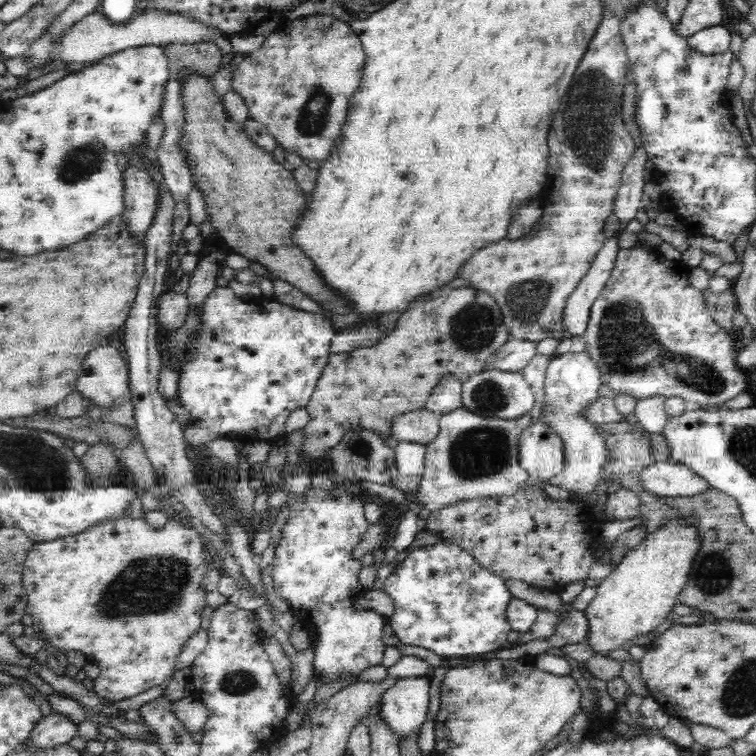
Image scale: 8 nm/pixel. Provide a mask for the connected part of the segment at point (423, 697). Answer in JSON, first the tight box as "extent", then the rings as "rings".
{"extent":[383,676,430,738],"rings":[[[422,676],[400,678],[383,694],[383,716],[400,738],[420,732],[428,715],[430,686]]]}

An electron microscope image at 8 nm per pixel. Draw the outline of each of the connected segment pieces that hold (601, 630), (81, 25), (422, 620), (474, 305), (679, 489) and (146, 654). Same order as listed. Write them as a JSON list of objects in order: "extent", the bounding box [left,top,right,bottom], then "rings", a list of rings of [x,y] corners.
[{"extent":[584,515,702,656],"rings":[[[676,515],[670,520],[662,523],[655,531],[647,533],[640,544],[630,548],[624,554],[624,558],[610,574],[604,578],[596,587],[597,593],[588,608],[584,610],[587,618],[587,630],[590,631],[589,640],[586,644],[598,656],[606,656],[612,650],[618,650],[628,645],[628,642],[640,635],[646,635],[659,624],[666,621],[668,614],[678,602],[678,594],[684,588],[690,577],[694,558],[697,557],[702,546],[700,531],[696,519]]]},{"extent":[56,8,221,63],"rings":[[[147,8],[141,14],[130,20],[128,23],[112,24],[105,19],[103,14],[93,12],[88,14],[76,22],[70,28],[70,32],[66,32],[66,36],[62,38],[62,42],[56,46],[60,51],[60,61],[64,63],[92,63],[102,60],[105,56],[114,54],[115,52],[142,45],[156,45],[163,47],[172,43],[202,43],[209,42],[219,38],[221,34],[210,32],[202,25],[190,20],[182,18],[175,14],[159,13],[157,10]]]},{"extent":[382,541,512,660],"rings":[[[438,541],[438,543],[433,545],[412,548],[412,550],[406,554],[406,558],[395,570],[394,575],[385,579],[382,589],[394,603],[393,615],[388,618],[387,622],[392,626],[396,638],[398,638],[400,643],[406,646],[420,646],[426,648],[438,657],[443,658],[443,660],[460,660],[462,658],[484,656],[508,646],[507,634],[512,630],[510,625],[506,622],[505,608],[506,603],[512,598],[510,591],[506,588],[506,585],[503,583],[503,579],[500,576],[494,574],[490,569],[483,567],[476,561],[476,559],[474,559],[473,554],[466,552],[466,550],[462,549],[462,547],[456,543]]]},{"extent":[297,287,510,461],"rings":[[[472,287],[450,288],[434,294],[426,301],[417,301],[402,312],[395,329],[375,346],[330,354],[316,390],[306,406],[310,420],[304,426],[302,444],[297,447],[299,458],[320,461],[326,457],[327,448],[338,444],[348,434],[347,430],[354,427],[380,432],[387,444],[394,448],[398,441],[390,437],[388,422],[391,418],[395,414],[424,407],[430,389],[440,375],[452,373],[464,383],[480,374],[488,358],[509,339],[509,331],[510,328],[503,325],[503,316],[496,300],[482,290]]]},{"extent":[638,461,709,497],"rings":[[[655,461],[638,473],[639,485],[650,494],[658,497],[692,496],[705,491],[709,486],[693,470],[683,464],[664,466]]]},{"extent":[13,514,208,701],"rings":[[[130,514],[124,518],[118,518],[114,522],[106,522],[106,524],[98,524],[85,533],[76,534],[62,539],[56,539],[50,542],[34,543],[30,550],[26,553],[24,566],[22,571],[22,586],[26,591],[25,614],[29,619],[34,616],[42,628],[40,634],[33,637],[22,635],[13,638],[13,642],[25,653],[31,656],[44,649],[46,642],[51,643],[54,649],[63,653],[69,651],[81,651],[88,657],[88,660],[98,667],[100,674],[95,680],[94,691],[109,701],[126,700],[133,696],[140,695],[148,688],[154,688],[162,682],[170,682],[172,672],[174,672],[174,662],[180,654],[182,644],[192,636],[192,633],[200,628],[201,613],[206,606],[206,592],[201,589],[201,582],[204,575],[208,572],[203,567],[201,559],[201,546],[206,545],[202,535],[194,529],[190,524],[178,522],[166,522],[166,526],[162,530],[154,530],[144,519],[134,518]]]}]

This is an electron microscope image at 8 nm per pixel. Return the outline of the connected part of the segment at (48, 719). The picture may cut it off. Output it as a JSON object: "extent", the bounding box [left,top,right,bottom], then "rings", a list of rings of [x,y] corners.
{"extent":[24,711,79,748],"rings":[[[52,711],[52,714],[44,716],[30,738],[24,745],[38,745],[42,748],[50,748],[70,742],[78,735],[79,725],[68,715]]]}

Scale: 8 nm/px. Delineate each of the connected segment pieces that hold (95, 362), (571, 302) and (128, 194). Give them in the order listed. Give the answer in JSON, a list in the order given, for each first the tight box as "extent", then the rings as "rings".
[{"extent":[76,343,129,407],"rings":[[[108,343],[88,354],[76,388],[84,398],[100,407],[115,405],[129,390],[128,365],[120,347]]]},{"extent":[562,237,619,338],"rings":[[[615,237],[605,241],[591,267],[574,288],[574,292],[566,298],[562,322],[568,338],[583,338],[586,334],[592,306],[610,278],[619,251],[618,239]]]},{"extent":[122,162,158,236],"rings":[[[128,162],[122,170],[124,185],[124,214],[129,219],[129,229],[134,236],[146,234],[155,213],[158,193],[146,172]]]}]

